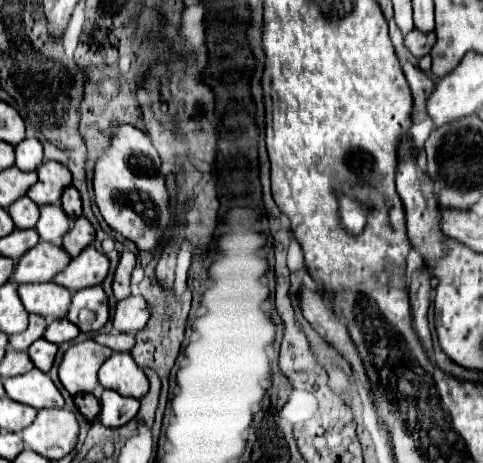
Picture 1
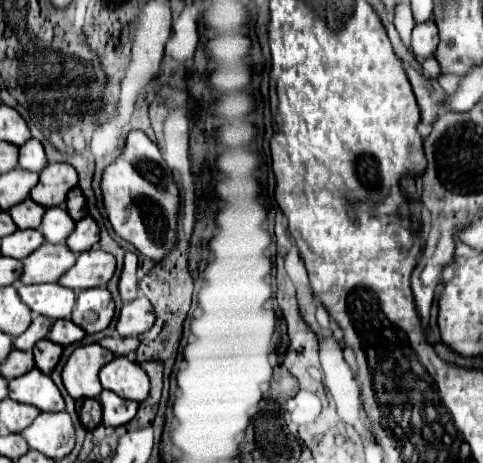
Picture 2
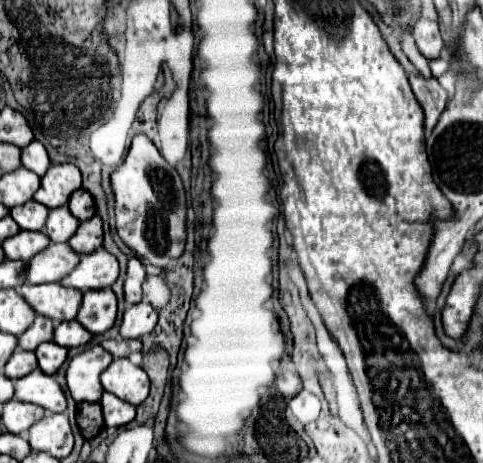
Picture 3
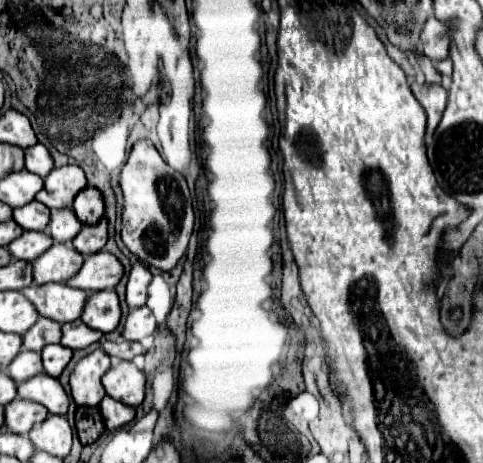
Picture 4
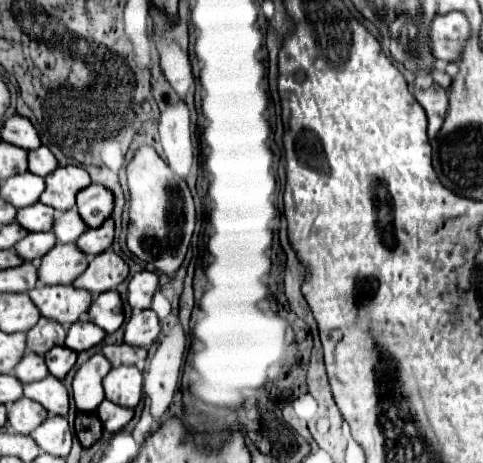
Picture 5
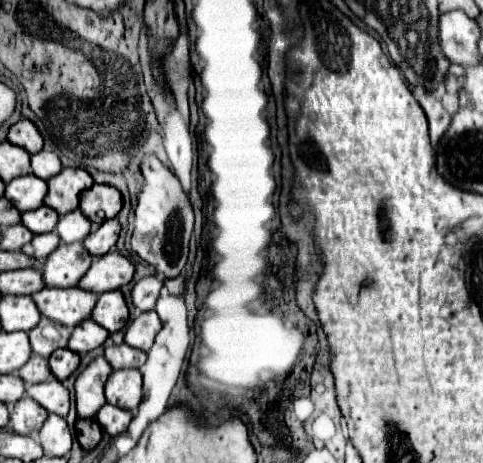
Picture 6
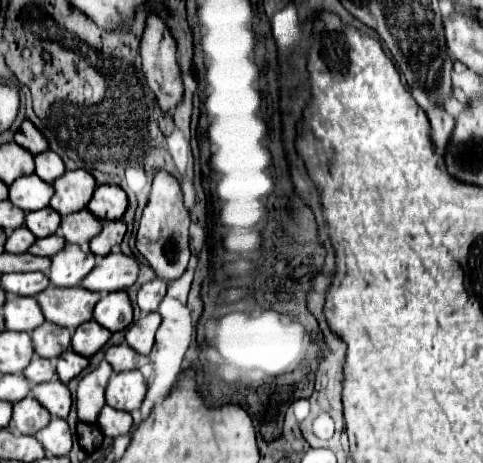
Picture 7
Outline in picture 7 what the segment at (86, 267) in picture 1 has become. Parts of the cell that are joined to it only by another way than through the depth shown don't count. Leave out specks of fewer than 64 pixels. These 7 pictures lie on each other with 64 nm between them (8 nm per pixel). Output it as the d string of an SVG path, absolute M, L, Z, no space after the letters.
M114 250L102 258L98 258L94 270L82 280L82 288L94 292L112 292L128 288L138 278L138 264L134 258Z

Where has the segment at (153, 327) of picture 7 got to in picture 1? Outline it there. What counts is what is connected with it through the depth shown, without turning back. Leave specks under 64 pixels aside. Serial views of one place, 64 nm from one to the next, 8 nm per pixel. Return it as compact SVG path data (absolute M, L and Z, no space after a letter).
M128 296L128 298L116 302L112 324L114 324L114 330L118 330L118 332L136 334L138 330L142 330L146 326L148 316L150 316L150 312L148 312L146 300L142 296Z

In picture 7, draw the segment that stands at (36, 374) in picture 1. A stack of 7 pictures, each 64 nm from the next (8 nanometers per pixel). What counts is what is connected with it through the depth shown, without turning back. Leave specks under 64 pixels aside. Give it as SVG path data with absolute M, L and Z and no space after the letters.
M60 380L44 382L44 384L32 384L32 396L54 416L66 418L72 406L70 390Z

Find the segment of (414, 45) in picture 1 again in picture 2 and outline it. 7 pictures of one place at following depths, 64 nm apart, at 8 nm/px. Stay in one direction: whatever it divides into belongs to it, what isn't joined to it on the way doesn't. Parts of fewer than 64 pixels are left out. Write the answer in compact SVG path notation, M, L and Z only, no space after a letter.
M430 20L426 24L416 24L412 30L412 52L418 58L428 58L438 46L438 28Z

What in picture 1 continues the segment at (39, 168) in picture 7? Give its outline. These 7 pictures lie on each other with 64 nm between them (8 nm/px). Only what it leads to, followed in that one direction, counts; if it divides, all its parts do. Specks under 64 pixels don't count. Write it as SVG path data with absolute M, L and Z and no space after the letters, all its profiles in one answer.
M24 138L16 144L16 166L20 170L34 170L42 160L42 144L36 138Z

